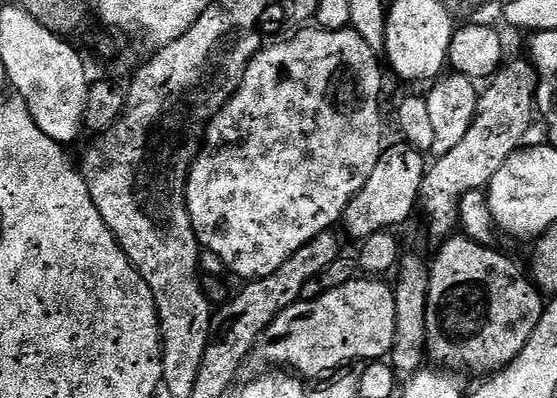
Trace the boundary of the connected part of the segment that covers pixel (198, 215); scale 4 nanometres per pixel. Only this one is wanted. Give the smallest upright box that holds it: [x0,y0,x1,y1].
[187,29,385,281]

